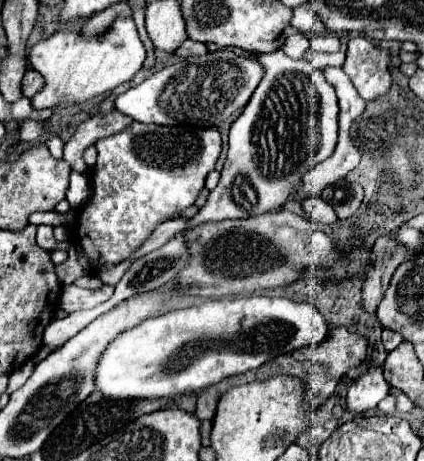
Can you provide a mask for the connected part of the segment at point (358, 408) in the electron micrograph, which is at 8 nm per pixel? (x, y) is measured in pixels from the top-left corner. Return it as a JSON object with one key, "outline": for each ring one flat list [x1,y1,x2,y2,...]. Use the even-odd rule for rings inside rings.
{"outline":[[367,368,349,386,349,392,345,396,345,408,353,414,363,414,367,410,373,410,379,404,379,400,387,396,387,390,389,384,383,378,383,370]]}

